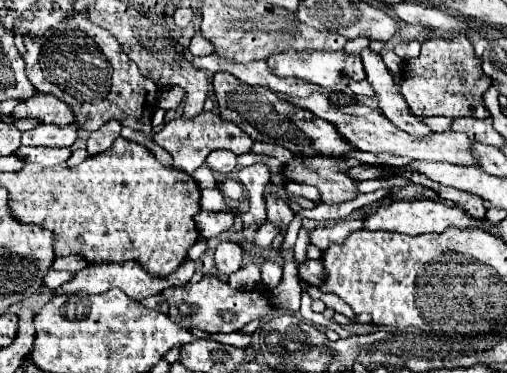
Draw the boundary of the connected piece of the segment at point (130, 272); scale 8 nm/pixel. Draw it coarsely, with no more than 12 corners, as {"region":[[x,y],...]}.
{"region":[[191,259],[167,279],[139,263],[87,265],[53,295],[121,289],[135,301],[193,277]]}

